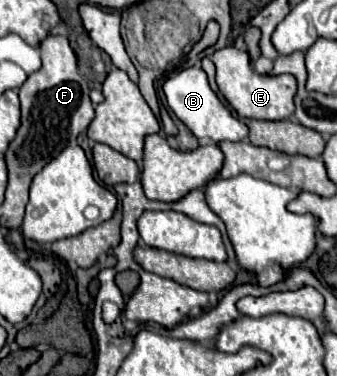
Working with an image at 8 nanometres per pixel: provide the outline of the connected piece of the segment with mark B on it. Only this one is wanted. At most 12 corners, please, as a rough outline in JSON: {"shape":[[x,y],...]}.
{"shape":[[202,68],[170,72],[162,90],[196,138],[248,136]]}

